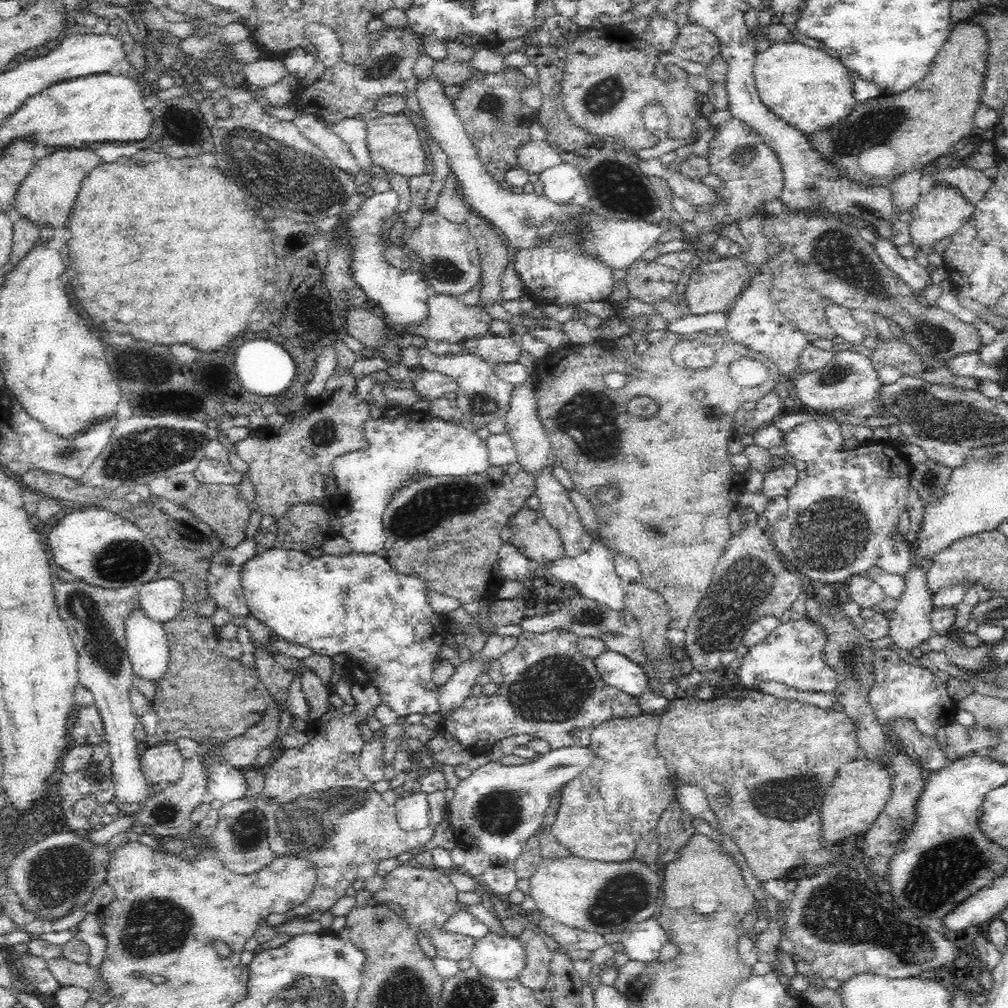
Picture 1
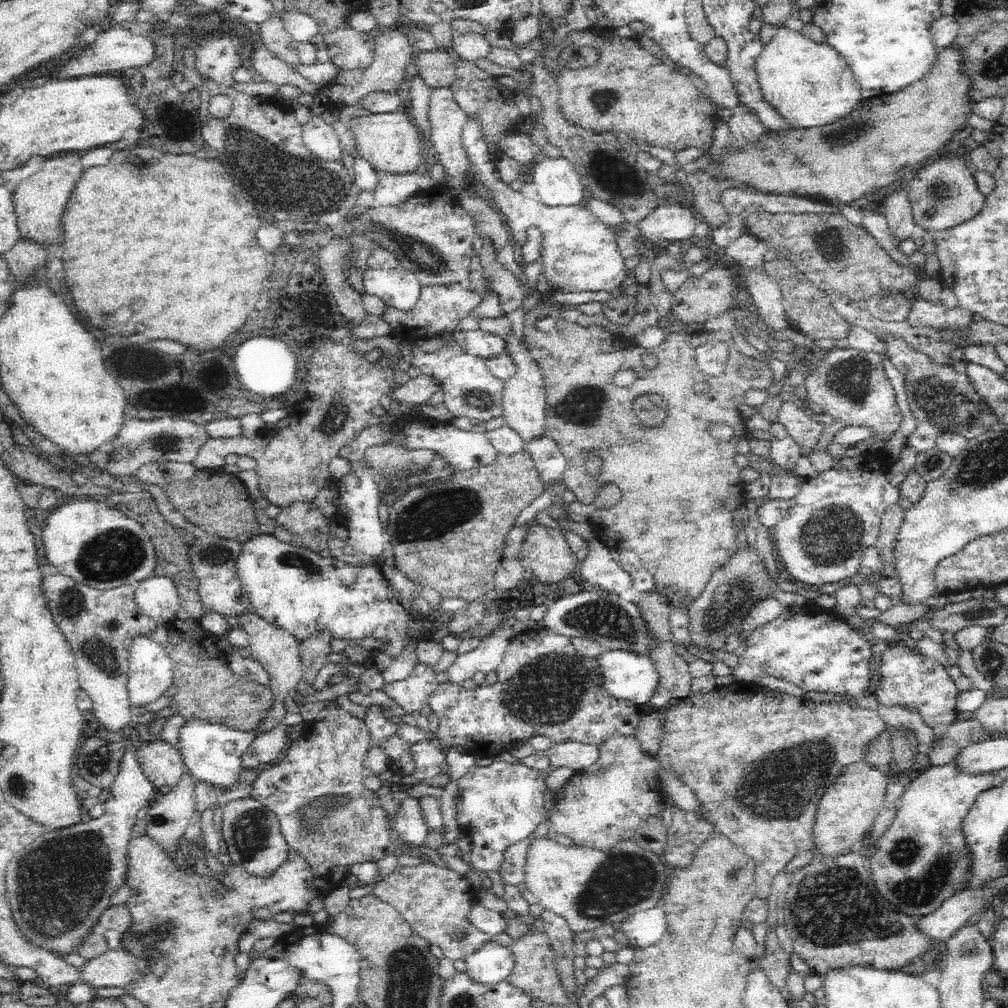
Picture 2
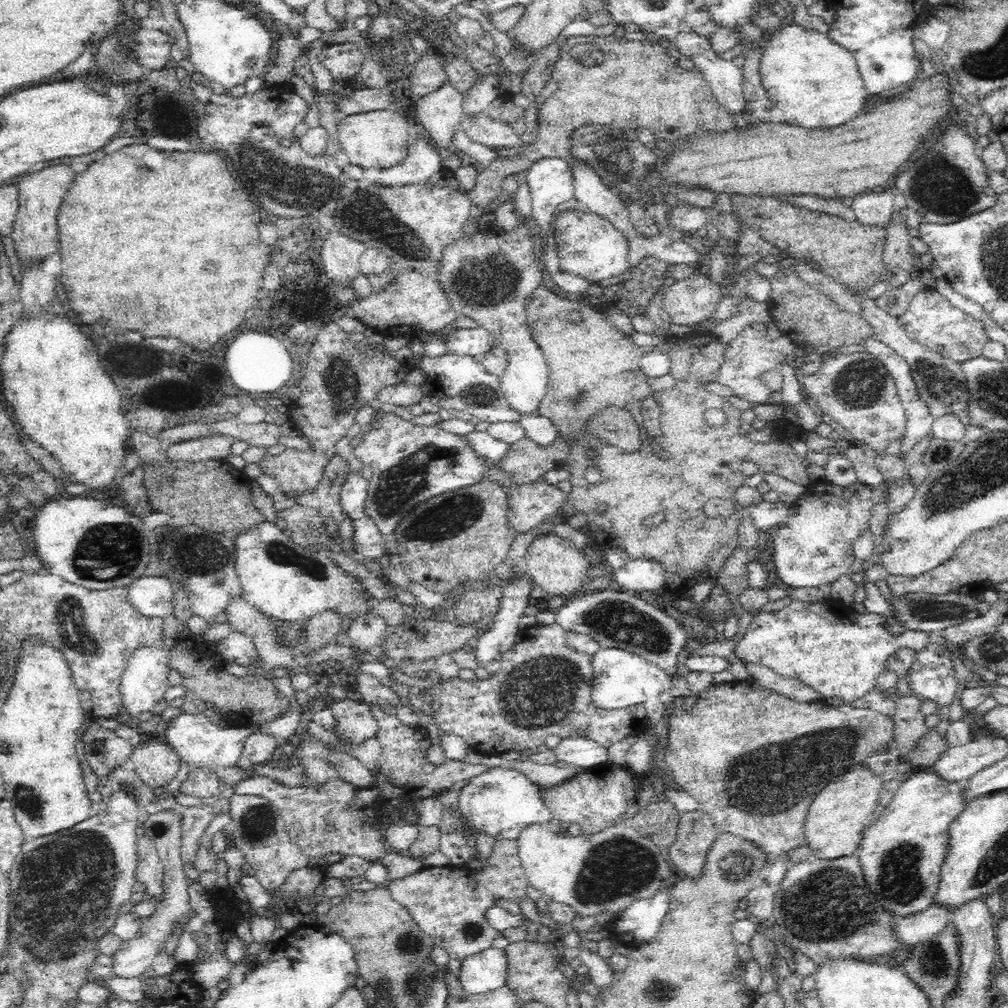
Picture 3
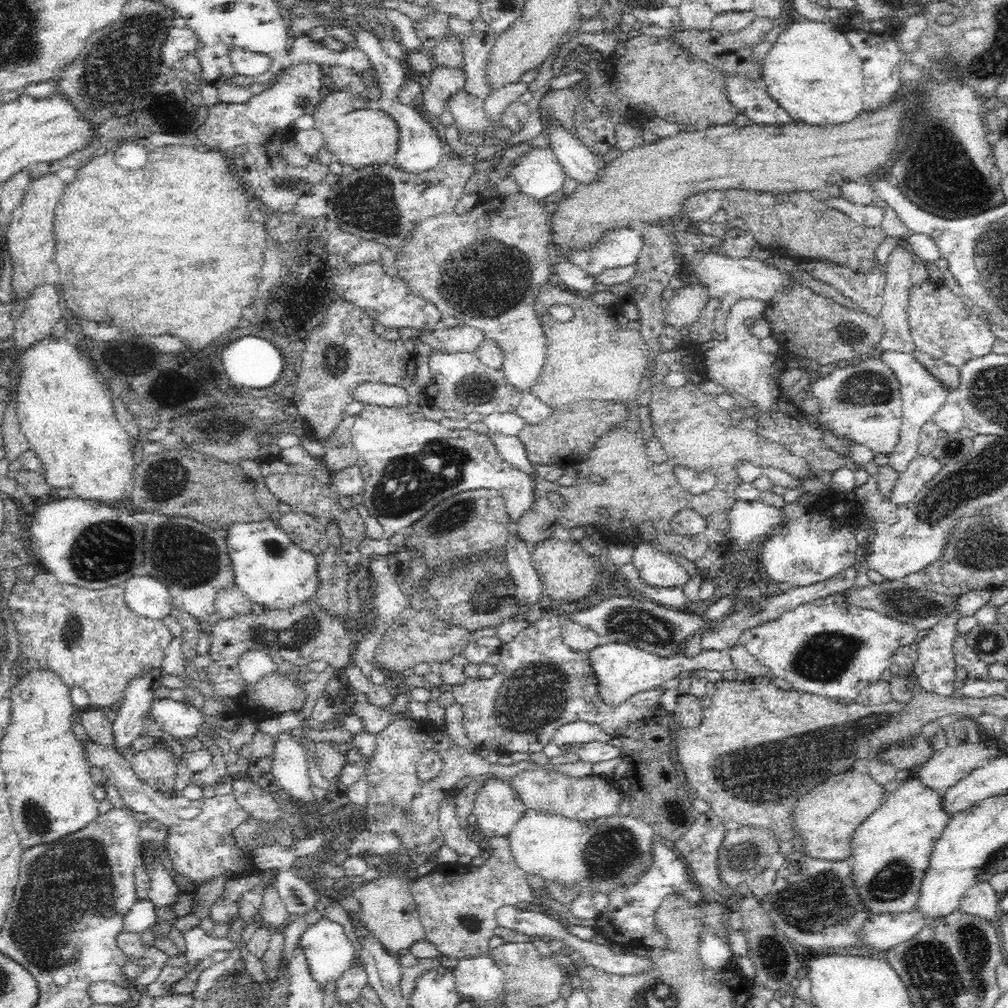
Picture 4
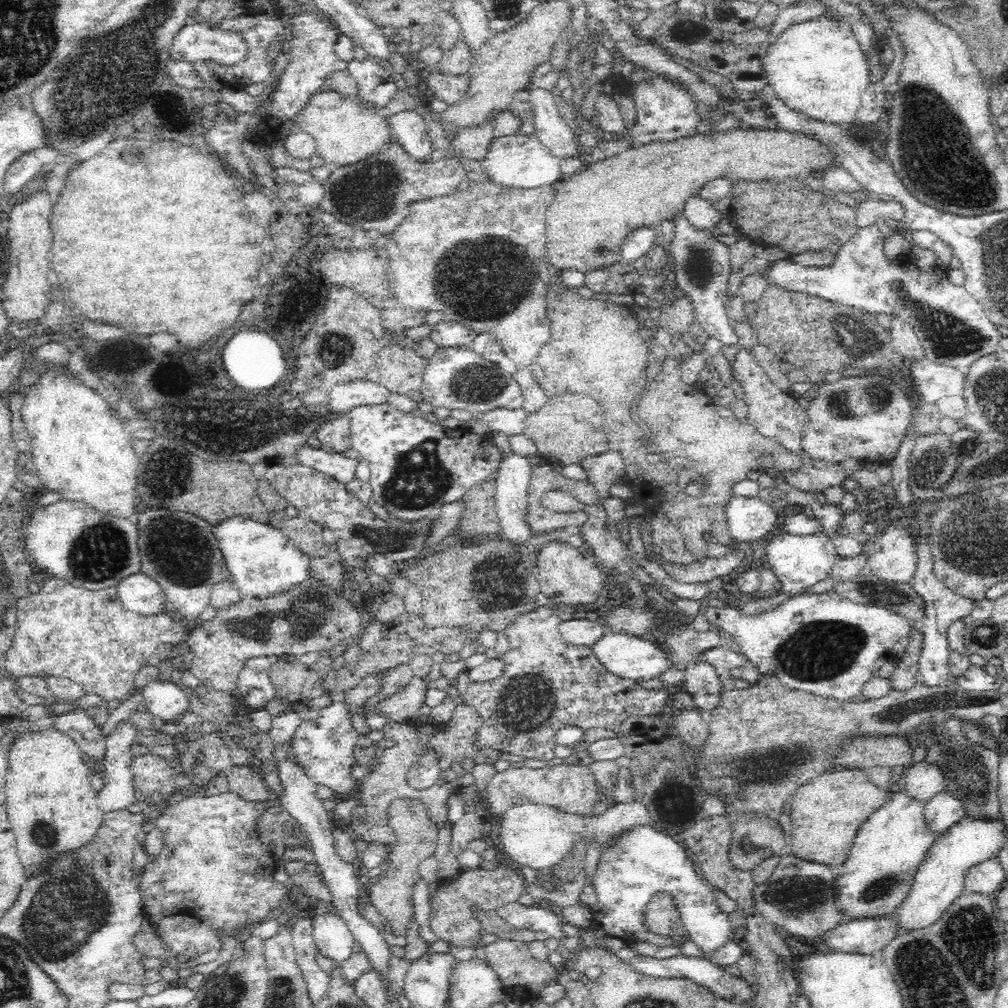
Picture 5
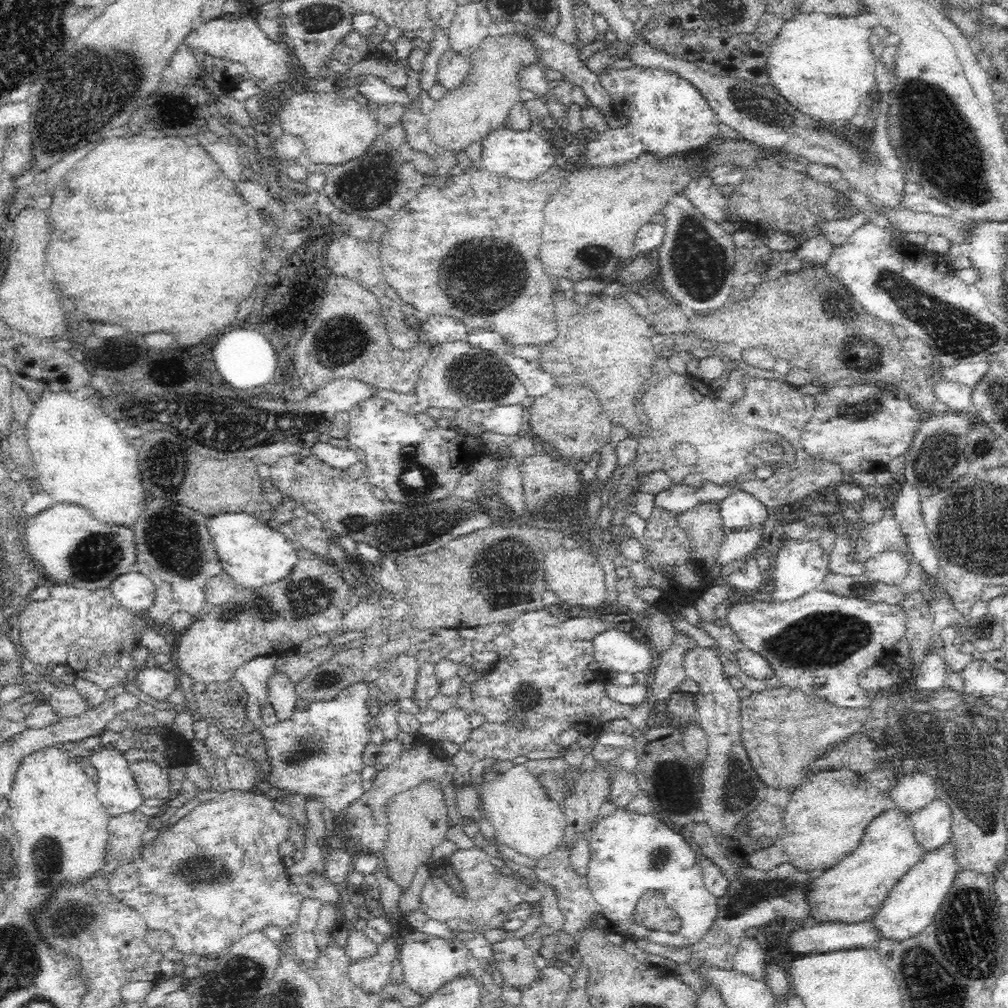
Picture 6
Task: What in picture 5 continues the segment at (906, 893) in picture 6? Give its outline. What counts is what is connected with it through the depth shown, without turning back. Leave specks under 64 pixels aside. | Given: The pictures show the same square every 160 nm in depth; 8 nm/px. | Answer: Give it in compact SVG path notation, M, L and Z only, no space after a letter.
M961 818L944 834L937 835L916 869L910 891L904 895L900 906L890 914L900 932L923 930L935 924L950 904L962 894L965 872L969 866L998 855L1004 839L1005 834L999 819L988 821L981 818Z

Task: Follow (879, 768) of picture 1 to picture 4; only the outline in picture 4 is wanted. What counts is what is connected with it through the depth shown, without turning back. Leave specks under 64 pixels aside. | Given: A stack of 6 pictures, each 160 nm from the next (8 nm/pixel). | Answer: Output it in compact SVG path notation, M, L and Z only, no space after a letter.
M852 768L842 774L832 774L828 780L820 782L804 796L794 802L794 826L802 836L802 852L812 858L828 862L838 862L851 856L851 840L854 831L864 819L885 801L886 790L868 773L860 773Z

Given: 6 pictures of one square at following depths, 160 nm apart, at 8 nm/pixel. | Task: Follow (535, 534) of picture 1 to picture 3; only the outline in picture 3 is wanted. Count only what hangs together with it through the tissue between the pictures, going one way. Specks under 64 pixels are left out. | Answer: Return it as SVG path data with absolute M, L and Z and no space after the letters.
M552 533L540 536L532 542L522 564L525 573L532 577L535 586L540 586L543 592L552 596L568 596L568 598L583 588L584 581L587 580L592 568L586 554L582 550L577 550L572 541Z

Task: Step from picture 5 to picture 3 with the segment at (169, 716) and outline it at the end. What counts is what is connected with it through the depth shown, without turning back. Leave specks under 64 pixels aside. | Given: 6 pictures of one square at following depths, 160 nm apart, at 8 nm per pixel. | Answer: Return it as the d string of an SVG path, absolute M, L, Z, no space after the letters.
M180 712L166 722L162 740L170 745L177 752L180 760L191 768L234 766L241 757L246 737L256 730L257 727L252 725L233 727L216 725L202 713Z

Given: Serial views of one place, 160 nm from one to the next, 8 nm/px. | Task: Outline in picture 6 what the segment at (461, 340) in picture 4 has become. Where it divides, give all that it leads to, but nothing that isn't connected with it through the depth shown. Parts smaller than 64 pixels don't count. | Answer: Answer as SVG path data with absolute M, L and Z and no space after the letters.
M427 315L421 323L422 333L425 332L434 343L466 341L470 331L464 322L452 317Z

